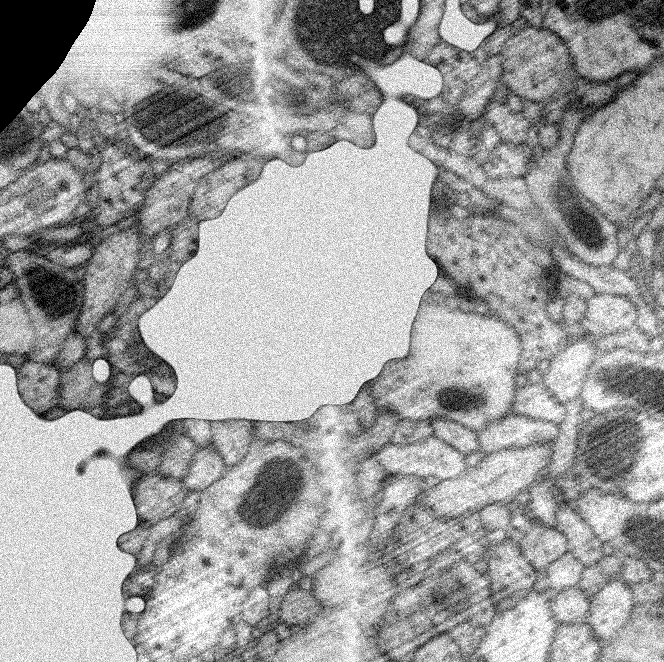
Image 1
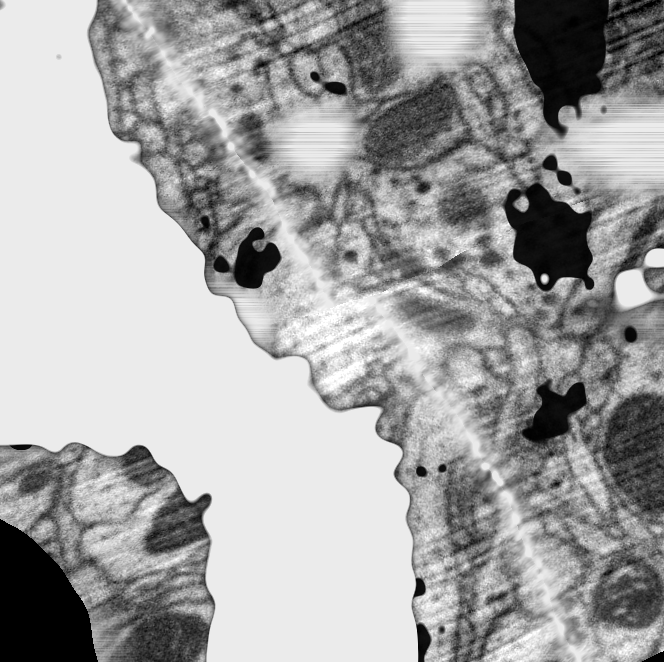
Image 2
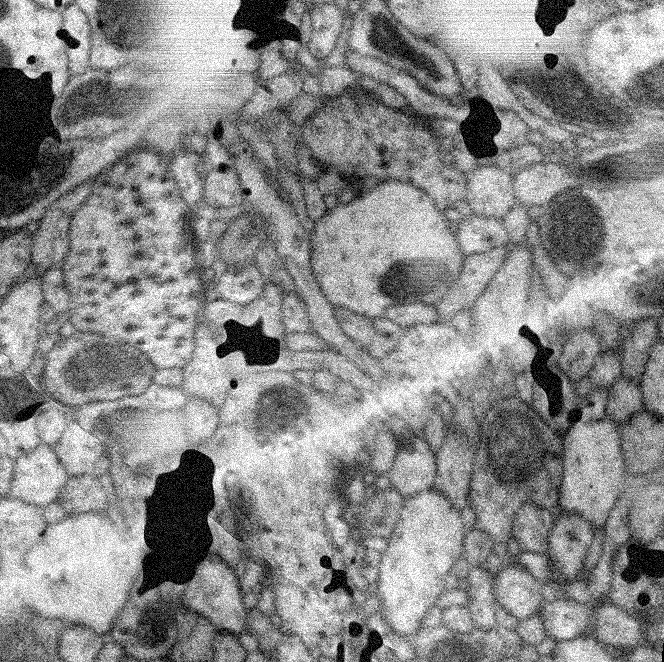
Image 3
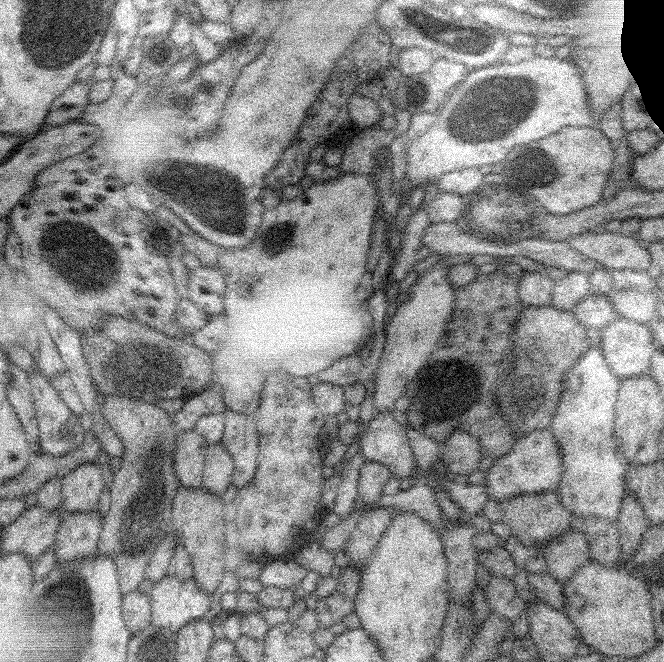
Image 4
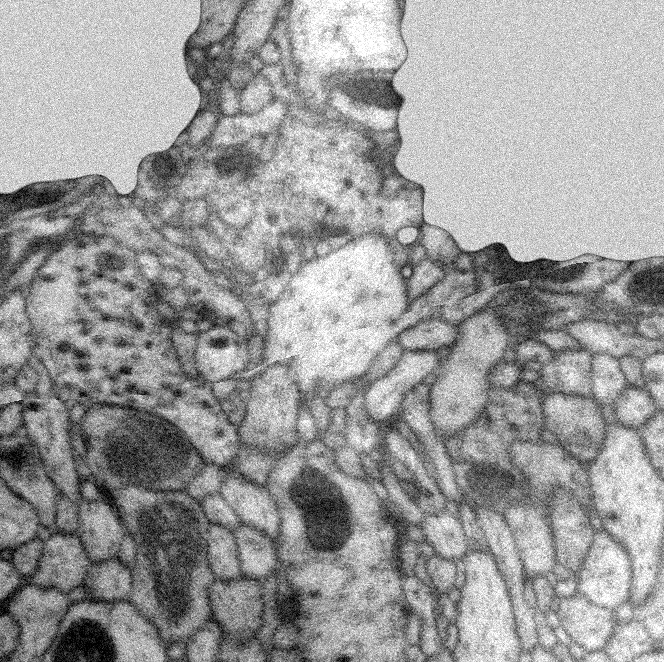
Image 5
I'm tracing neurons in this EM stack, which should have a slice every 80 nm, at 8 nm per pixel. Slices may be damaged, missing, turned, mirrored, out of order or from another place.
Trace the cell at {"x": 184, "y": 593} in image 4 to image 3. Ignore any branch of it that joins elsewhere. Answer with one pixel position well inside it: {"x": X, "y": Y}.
{"x": 215, "y": 592}

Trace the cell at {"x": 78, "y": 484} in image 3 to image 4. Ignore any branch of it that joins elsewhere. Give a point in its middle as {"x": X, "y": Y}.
{"x": 79, "y": 535}

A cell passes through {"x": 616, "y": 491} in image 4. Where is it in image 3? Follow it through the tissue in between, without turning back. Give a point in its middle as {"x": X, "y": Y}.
{"x": 593, "y": 472}

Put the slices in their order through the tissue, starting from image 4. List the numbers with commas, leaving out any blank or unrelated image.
4, 2, 5, 1, 3

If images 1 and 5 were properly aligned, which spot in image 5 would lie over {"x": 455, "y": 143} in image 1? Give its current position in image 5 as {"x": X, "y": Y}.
{"x": 209, "y": 121}

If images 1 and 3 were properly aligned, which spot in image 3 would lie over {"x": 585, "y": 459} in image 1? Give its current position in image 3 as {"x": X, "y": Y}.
{"x": 555, "y": 259}

